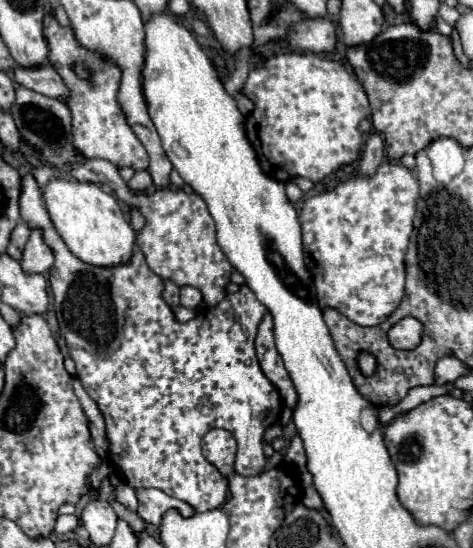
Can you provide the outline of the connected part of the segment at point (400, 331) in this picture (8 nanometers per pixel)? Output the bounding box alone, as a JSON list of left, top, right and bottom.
[388,316,422,350]

